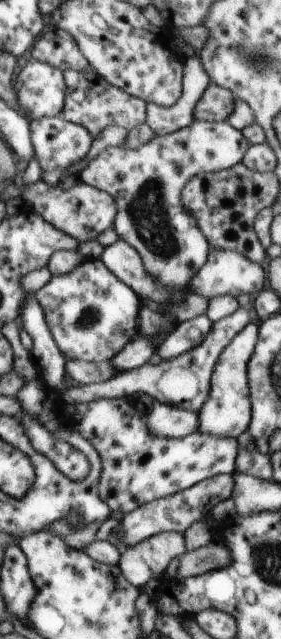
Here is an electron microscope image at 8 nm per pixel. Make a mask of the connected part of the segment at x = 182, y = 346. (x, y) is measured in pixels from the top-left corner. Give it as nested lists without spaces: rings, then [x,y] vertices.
[[[207,315],[195,316],[195,318],[176,324],[157,351],[161,361],[168,361],[170,358],[195,348],[199,342],[203,342],[211,326],[212,322]]]

